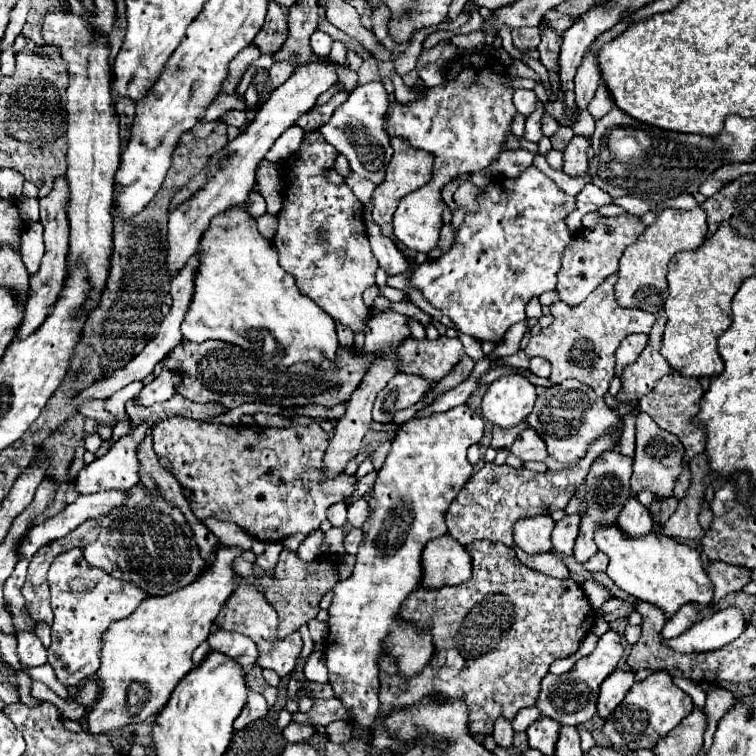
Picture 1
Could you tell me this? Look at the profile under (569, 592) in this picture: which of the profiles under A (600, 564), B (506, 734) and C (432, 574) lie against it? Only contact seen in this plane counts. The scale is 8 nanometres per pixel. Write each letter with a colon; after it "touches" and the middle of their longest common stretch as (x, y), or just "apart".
A: apart
B: touches (496, 718)
C: touches (456, 584)

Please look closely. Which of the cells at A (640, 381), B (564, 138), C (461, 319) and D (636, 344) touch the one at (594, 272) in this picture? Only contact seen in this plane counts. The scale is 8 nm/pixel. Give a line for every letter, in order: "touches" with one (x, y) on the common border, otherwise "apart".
A: apart
B: apart
C: touches (560, 262)
D: apart

